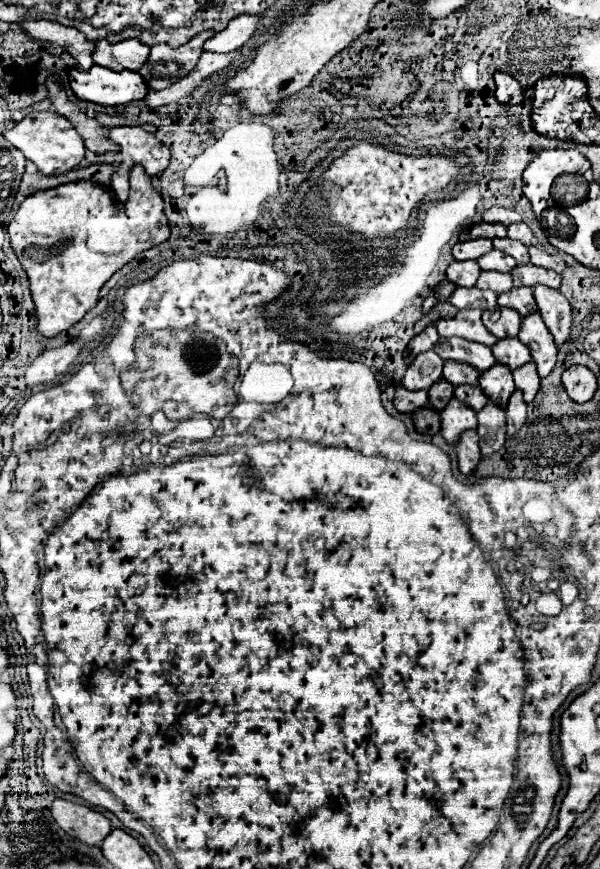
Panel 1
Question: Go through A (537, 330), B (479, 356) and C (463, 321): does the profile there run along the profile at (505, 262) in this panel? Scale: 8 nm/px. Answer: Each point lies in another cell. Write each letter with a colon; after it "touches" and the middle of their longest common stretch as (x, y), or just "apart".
A: apart
B: apart
C: apart

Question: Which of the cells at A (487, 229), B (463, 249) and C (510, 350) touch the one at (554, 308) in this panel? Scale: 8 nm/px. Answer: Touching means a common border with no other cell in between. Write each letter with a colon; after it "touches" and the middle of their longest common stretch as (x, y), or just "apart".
A: apart
B: apart
C: apart

